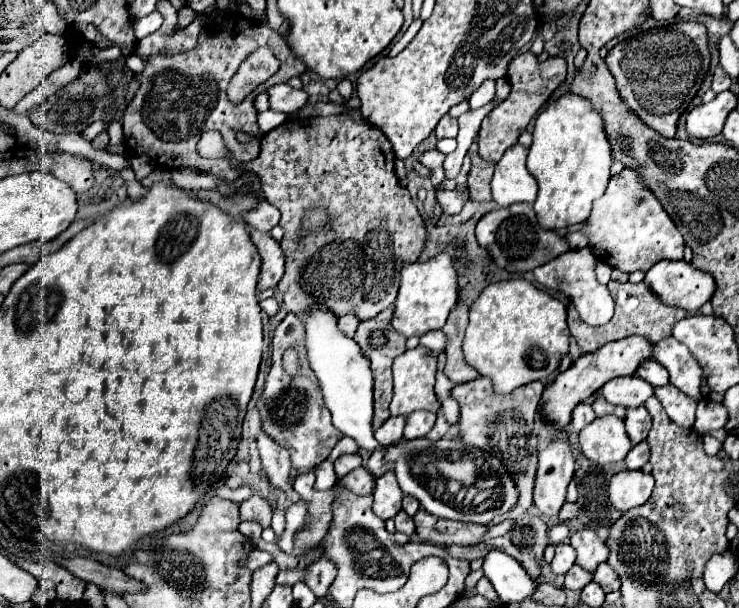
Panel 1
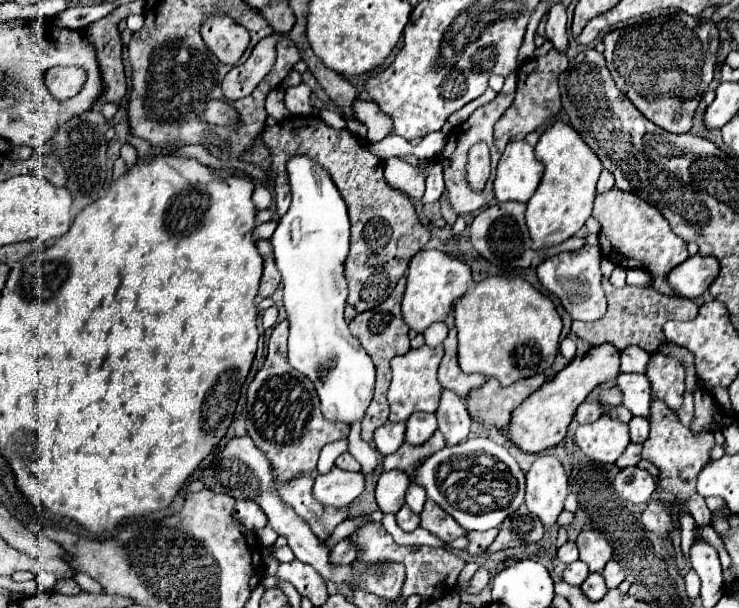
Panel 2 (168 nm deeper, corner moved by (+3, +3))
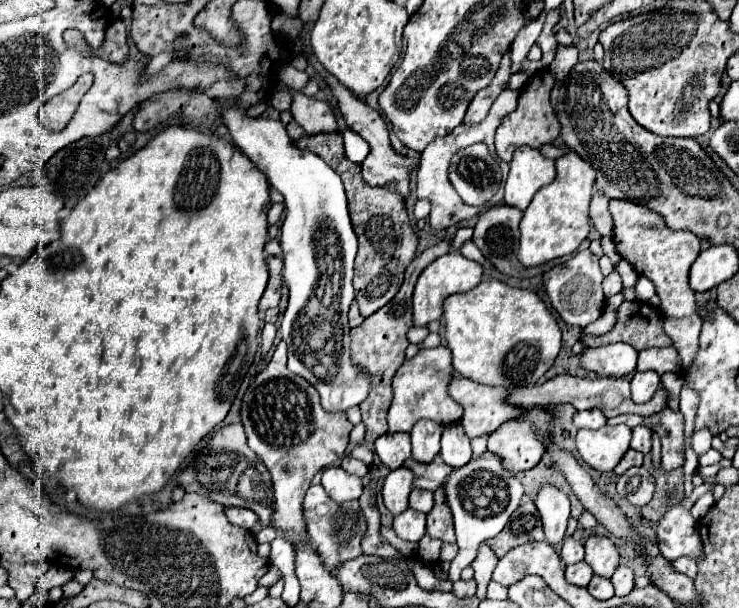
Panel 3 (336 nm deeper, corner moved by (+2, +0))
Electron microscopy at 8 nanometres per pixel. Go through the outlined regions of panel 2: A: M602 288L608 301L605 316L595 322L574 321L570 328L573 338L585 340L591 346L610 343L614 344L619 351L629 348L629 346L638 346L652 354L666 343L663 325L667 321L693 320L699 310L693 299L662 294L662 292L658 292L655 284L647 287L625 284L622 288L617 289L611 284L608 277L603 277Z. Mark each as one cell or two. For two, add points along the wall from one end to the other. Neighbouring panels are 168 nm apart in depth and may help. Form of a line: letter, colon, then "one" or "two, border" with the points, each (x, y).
A: one

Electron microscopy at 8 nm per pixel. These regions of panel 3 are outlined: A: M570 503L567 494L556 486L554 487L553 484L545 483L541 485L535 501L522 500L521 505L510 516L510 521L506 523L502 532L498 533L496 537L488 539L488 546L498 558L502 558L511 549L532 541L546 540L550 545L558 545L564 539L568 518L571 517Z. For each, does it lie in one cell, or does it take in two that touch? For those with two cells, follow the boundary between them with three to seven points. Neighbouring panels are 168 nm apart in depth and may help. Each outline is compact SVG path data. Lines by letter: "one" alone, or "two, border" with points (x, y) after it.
A: two, border (533, 501), (540, 517), (545, 539)

